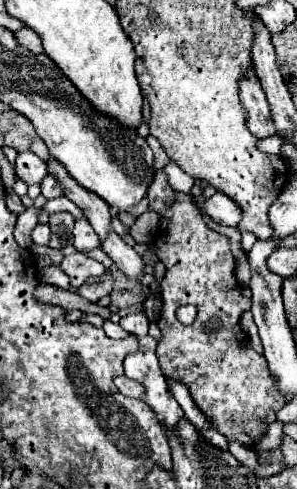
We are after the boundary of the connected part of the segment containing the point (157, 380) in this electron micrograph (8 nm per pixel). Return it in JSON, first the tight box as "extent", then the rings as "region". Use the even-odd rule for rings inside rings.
{"extent":[124,335,182,427],"region":[[[146,335],[146,337],[136,337],[138,339],[138,351],[126,355],[124,359],[124,373],[126,377],[142,383],[146,387],[146,397],[144,401],[150,405],[150,409],[160,415],[158,419],[166,427],[174,427],[182,417],[182,409],[172,397],[166,377],[160,371],[158,357],[156,357],[156,339]]]}

